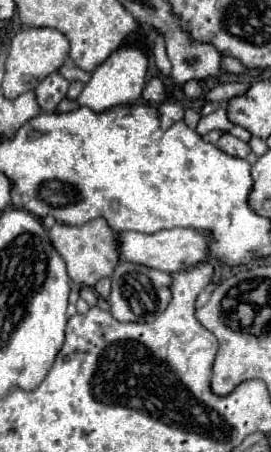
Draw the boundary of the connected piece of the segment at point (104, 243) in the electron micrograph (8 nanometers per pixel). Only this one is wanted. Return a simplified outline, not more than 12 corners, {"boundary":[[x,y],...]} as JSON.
{"boundary":[[103,217],[49,231],[71,281],[93,287],[121,259]]}

